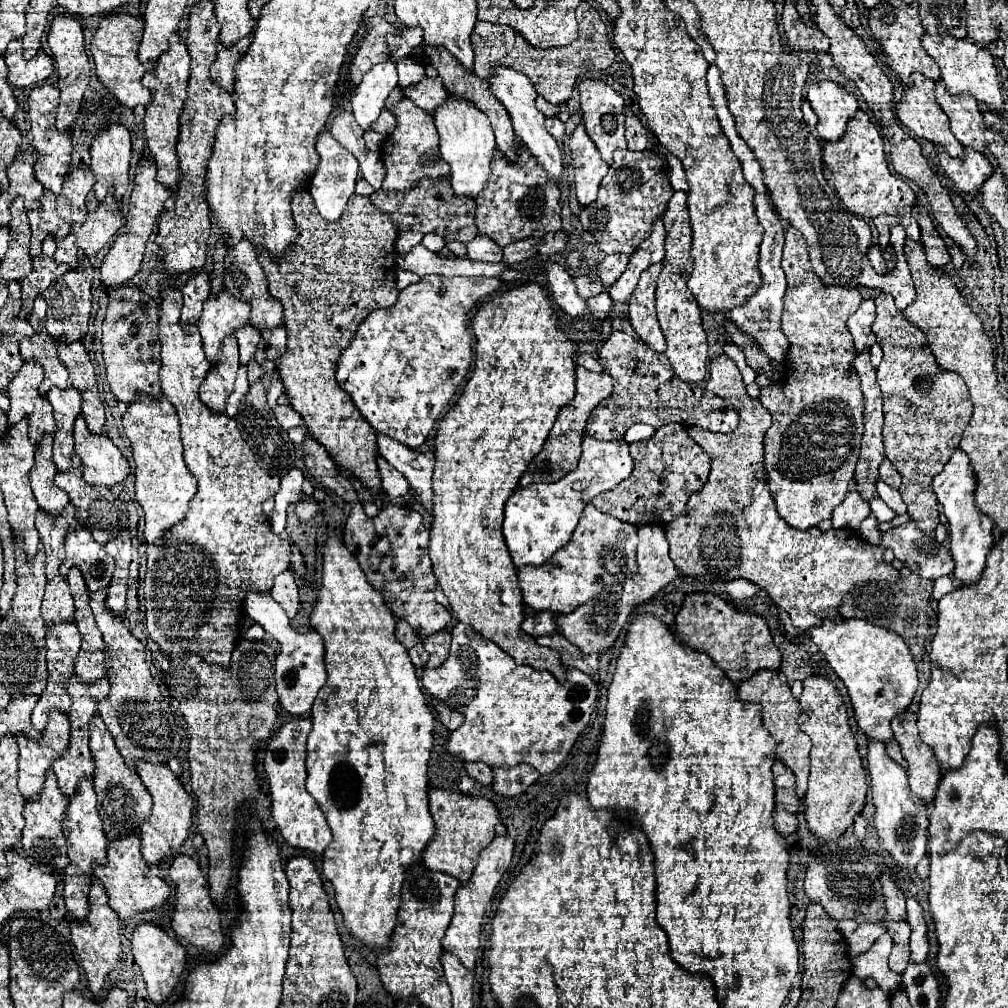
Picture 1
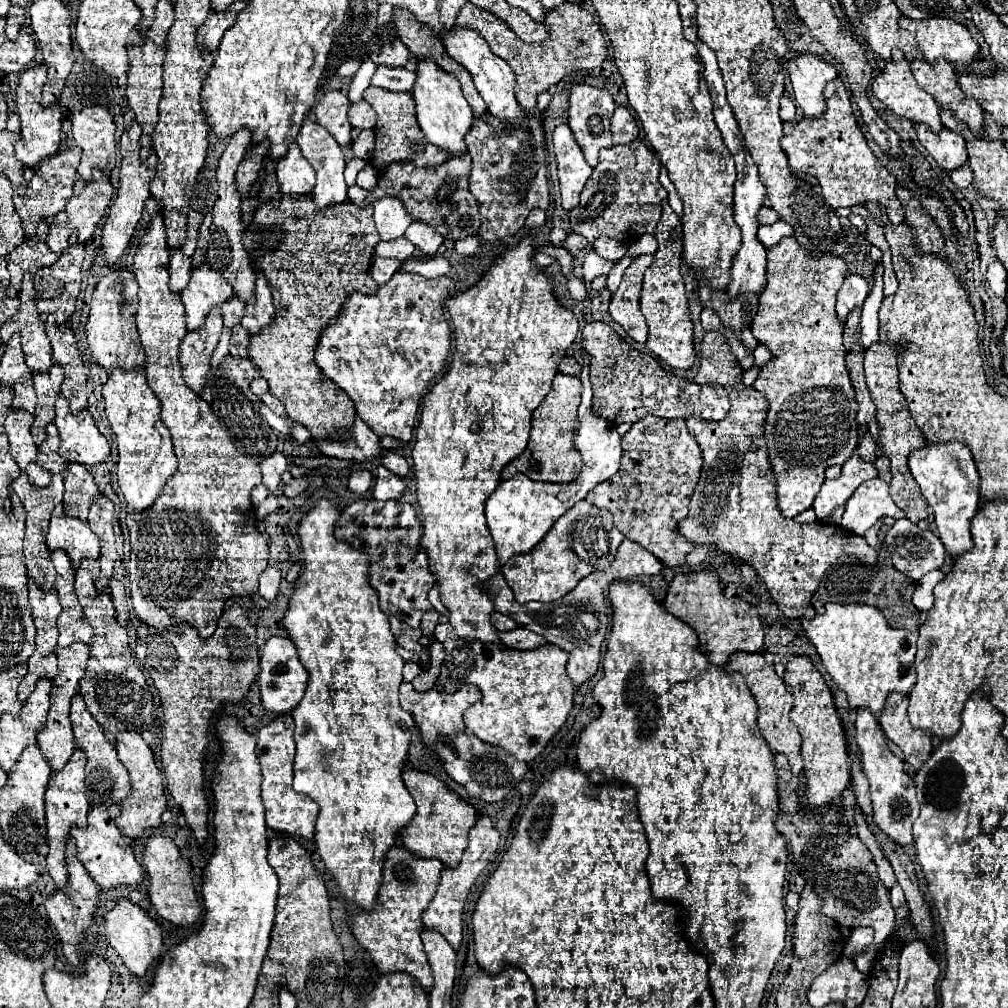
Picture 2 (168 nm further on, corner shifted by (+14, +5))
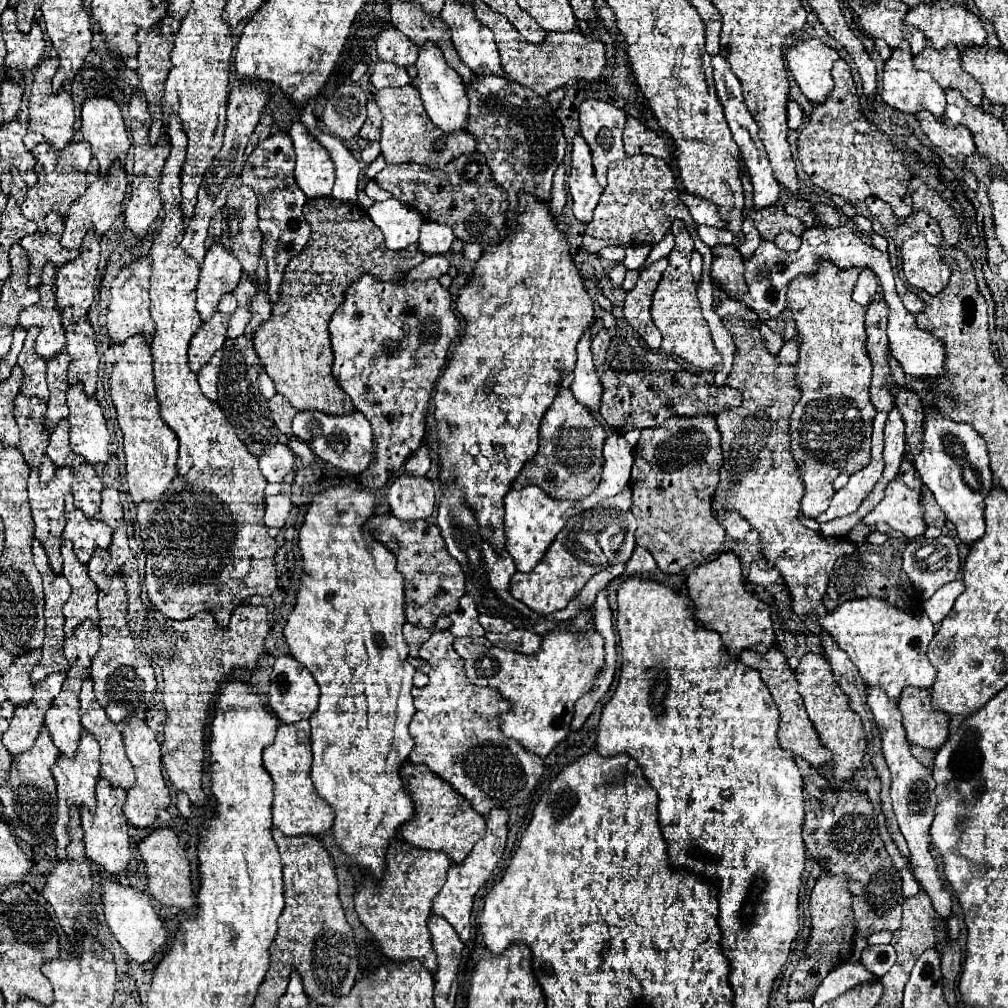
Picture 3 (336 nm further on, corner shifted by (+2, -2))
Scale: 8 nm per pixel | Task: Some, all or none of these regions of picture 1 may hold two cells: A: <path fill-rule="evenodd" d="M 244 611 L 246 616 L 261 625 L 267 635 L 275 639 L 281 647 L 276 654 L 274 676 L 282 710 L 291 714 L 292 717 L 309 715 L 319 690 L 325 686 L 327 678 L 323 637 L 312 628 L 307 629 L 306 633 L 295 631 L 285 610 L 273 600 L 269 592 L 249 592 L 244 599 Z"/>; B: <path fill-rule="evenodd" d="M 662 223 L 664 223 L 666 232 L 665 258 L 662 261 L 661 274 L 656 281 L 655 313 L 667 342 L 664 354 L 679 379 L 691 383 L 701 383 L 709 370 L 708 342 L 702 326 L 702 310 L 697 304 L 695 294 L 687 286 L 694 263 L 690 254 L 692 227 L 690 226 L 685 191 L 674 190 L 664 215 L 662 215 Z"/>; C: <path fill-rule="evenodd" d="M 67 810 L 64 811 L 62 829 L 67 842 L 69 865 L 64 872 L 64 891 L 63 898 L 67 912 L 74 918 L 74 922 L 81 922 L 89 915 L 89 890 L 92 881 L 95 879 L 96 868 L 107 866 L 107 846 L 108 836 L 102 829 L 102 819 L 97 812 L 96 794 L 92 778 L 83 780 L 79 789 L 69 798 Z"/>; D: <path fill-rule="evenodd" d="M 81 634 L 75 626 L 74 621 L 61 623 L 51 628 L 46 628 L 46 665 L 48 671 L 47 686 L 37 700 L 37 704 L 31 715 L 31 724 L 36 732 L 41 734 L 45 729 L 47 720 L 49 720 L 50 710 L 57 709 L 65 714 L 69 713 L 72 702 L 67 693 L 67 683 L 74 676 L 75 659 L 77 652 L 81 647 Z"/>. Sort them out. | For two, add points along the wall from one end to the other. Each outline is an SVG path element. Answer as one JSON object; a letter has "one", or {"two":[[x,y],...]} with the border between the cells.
{"A":"one","B":"one","C":"one","D":"one"}

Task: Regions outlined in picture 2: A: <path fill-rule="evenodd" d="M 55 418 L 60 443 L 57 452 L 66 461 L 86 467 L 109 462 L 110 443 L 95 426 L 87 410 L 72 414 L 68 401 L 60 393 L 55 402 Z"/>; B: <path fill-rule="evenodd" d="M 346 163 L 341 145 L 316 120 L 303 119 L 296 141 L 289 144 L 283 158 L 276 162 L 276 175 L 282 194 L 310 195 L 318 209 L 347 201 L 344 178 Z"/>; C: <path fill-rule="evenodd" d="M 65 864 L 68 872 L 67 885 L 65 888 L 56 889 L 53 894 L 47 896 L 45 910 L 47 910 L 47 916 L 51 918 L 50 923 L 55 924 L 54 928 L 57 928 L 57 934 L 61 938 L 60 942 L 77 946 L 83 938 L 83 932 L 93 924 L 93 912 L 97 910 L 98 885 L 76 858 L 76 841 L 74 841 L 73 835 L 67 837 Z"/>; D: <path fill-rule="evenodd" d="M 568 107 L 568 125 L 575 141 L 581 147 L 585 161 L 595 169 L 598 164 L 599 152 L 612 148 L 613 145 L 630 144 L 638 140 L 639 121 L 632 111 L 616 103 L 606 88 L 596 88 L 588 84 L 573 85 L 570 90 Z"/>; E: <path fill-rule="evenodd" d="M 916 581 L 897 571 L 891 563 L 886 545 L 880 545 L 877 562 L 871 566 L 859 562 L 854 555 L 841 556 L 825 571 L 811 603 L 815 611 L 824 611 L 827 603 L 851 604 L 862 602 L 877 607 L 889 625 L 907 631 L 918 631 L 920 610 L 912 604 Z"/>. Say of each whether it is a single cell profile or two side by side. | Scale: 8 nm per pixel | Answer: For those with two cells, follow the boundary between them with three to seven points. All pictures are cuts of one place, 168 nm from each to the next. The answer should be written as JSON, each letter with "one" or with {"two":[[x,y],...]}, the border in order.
{"A":"one","B":{"two":[[296,141],[302,155],[315,173],[315,182],[310,194]]},"C":"one","D":{"two":[[616,107],[609,118],[611,140],[614,144]]},"E":"one"}

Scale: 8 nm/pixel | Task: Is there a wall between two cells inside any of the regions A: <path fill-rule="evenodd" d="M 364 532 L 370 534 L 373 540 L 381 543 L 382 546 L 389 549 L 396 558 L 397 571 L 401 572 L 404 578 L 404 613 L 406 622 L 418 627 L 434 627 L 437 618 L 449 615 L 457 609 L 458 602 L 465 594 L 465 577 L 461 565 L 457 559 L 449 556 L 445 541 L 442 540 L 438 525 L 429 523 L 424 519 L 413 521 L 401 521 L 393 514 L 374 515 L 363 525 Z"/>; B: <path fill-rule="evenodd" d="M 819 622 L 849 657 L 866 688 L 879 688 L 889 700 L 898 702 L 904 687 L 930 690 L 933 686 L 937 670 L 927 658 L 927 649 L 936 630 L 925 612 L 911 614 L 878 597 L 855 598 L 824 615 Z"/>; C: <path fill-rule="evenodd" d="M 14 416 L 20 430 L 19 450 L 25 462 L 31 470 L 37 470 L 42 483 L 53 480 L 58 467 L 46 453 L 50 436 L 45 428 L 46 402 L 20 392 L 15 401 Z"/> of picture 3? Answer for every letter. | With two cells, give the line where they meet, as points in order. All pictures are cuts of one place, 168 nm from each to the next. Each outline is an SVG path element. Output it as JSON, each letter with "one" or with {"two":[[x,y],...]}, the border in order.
{"A":"one","B":"one","C":"one"}

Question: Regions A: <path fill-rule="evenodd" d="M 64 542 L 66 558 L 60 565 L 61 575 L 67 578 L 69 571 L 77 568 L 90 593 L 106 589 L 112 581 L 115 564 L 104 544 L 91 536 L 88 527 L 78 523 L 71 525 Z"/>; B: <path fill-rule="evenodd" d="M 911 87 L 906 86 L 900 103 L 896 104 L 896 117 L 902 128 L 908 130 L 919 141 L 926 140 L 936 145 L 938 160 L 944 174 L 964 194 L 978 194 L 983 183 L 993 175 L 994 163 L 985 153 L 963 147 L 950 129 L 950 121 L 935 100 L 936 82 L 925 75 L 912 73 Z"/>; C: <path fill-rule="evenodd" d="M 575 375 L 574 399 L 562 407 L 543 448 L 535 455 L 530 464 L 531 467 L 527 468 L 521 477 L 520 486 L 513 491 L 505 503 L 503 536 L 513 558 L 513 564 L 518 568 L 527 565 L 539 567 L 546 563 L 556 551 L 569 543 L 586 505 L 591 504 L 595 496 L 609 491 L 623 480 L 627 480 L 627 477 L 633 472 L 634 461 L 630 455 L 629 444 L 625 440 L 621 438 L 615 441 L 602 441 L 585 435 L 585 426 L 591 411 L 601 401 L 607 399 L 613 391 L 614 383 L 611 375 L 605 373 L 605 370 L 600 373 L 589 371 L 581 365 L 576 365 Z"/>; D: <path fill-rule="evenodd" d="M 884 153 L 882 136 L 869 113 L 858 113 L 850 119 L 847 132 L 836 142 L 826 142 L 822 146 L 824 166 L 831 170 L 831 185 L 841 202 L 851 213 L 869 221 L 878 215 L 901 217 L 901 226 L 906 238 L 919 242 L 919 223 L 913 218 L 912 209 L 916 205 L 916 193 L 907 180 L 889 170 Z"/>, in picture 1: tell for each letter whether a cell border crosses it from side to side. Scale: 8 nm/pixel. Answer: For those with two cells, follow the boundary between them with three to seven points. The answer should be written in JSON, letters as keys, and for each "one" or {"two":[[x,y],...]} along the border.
{"A":"one","B":{"two":[[966,148],[962,158],[953,157],[943,148],[939,149]]},"C":{"two":[[585,435],[581,441],[581,454],[574,468],[552,482],[539,482],[520,486]]},"D":"one"}

